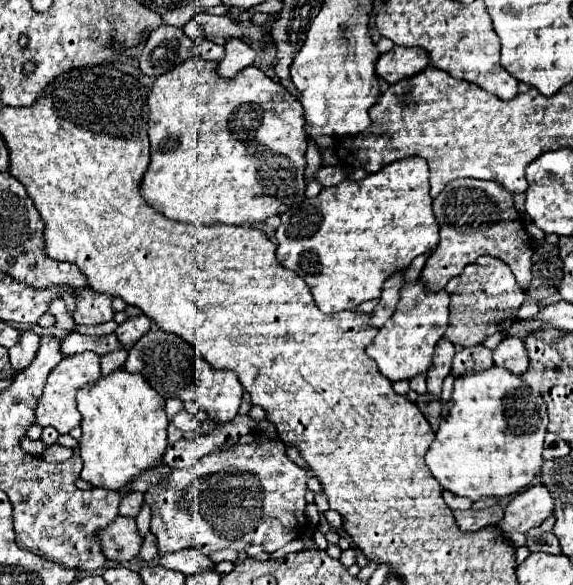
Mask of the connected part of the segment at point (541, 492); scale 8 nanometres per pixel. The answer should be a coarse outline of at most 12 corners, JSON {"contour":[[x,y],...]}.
{"contour":[[545,485],[513,497],[497,527],[505,534],[539,527],[555,505]]}

